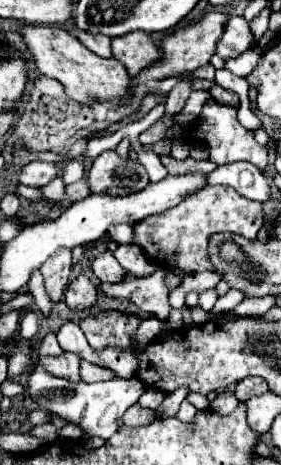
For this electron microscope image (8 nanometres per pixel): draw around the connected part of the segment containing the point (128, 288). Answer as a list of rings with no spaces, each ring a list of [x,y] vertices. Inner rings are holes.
[[[156,269],[144,279],[128,279],[124,283],[100,283],[100,291],[112,299],[128,299],[138,305],[144,313],[162,321],[162,331],[170,331],[170,289],[164,283],[166,271]]]

